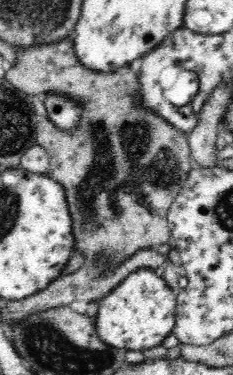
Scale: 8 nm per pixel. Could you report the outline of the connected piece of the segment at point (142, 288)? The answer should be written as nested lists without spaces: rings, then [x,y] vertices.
[[[138,268],[98,301],[99,309],[95,317],[97,334],[103,342],[116,349],[143,351],[161,345],[174,329],[176,300],[177,294],[155,270]]]

